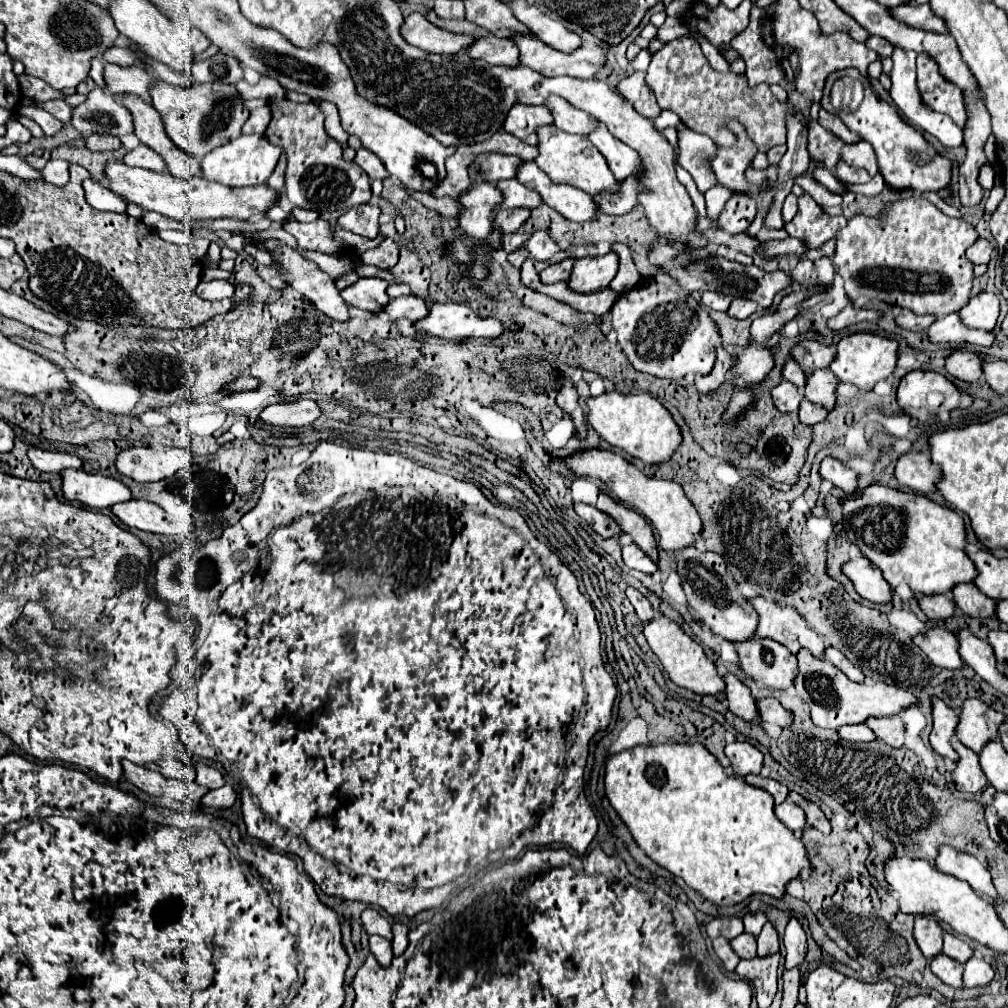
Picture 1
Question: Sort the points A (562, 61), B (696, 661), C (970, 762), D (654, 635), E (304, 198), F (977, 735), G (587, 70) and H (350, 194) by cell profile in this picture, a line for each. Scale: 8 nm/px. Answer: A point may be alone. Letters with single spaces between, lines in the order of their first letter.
A G
B D
C
E H
F

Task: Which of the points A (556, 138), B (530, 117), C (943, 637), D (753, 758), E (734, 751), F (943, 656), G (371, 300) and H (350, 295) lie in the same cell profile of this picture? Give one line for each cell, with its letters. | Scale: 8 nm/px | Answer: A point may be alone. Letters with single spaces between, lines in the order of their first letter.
A
B
C F
D E
G H

